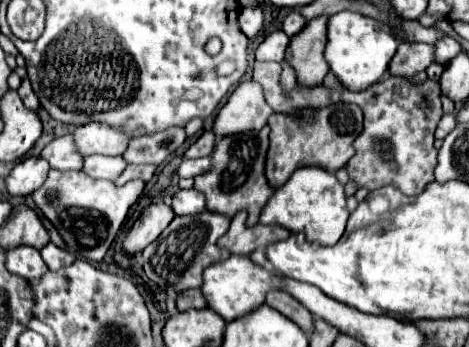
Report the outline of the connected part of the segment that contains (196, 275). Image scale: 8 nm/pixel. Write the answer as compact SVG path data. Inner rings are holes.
M202 211L190 217L174 217L172 223L162 231L162 235L142 251L144 273L162 289L172 289L176 293L192 287L202 287L202 271L208 265L226 261L230 253L220 249L216 241L228 231L230 219L220 213ZM168 273L168 275L164 275Z

